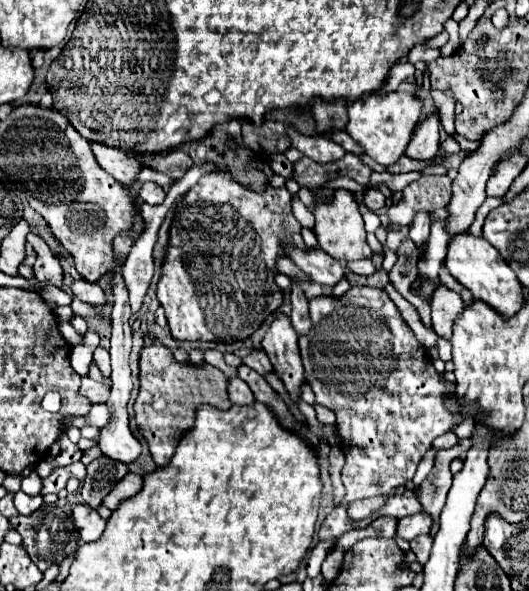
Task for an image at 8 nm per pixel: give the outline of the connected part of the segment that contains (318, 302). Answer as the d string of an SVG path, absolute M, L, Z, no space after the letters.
M353 287L341 299L315 297L309 301L309 315L313 327L309 335L299 337L299 349L303 363L335 365L335 371L327 369L327 365L321 365L321 369L307 365L305 373L307 383L313 387L317 403L329 407L337 417L335 425L339 437L345 443L345 501L353 503L355 499L383 495L383 491L393 491L395 487L405 485L407 479L413 479L421 457L431 449L431 441L449 431L459 421L459 417L449 413L443 405L443 389L449 385L439 379L435 367L431 365L427 349L415 339L399 309L383 289Z

